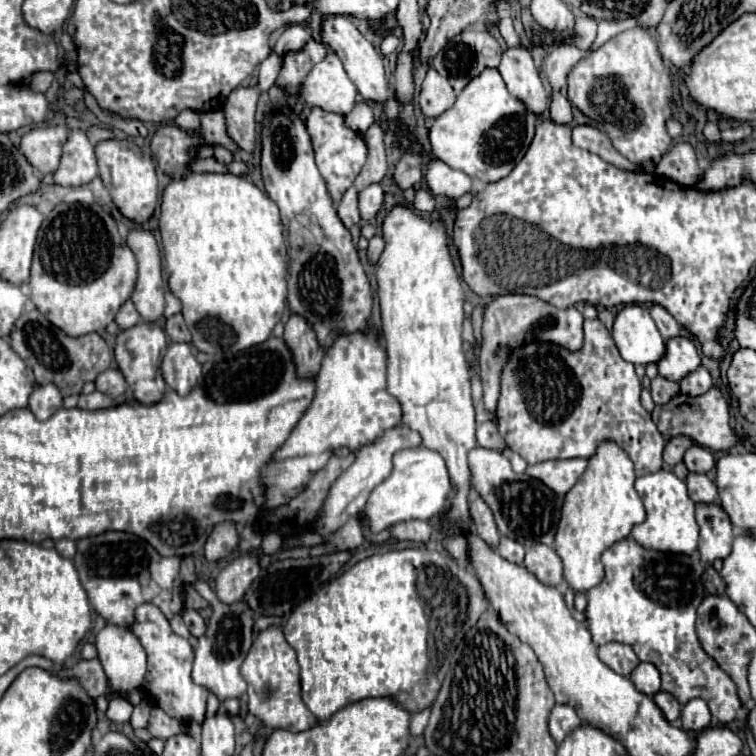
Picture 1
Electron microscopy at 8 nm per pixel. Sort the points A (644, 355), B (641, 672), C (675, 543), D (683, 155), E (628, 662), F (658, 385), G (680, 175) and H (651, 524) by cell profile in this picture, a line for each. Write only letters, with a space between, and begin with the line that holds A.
A
B
C H
D G
E
F

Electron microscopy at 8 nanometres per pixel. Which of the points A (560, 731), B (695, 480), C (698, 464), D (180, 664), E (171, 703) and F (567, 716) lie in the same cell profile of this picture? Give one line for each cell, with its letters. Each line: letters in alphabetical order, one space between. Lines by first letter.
A F
B
C
D E

